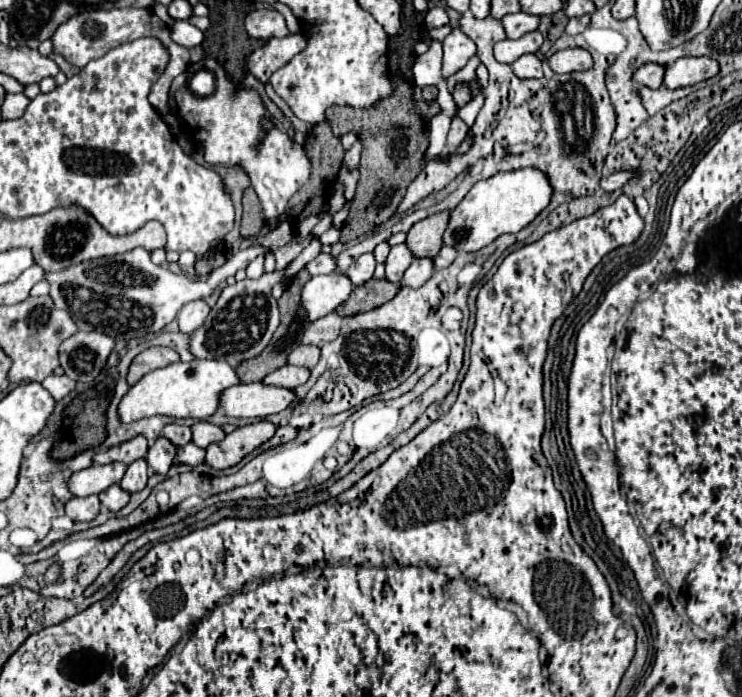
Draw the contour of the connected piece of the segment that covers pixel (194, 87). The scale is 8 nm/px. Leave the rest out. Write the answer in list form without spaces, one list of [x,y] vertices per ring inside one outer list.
[[[198,69],[190,79],[188,79],[188,89],[196,95],[196,97],[208,97],[214,93],[216,87],[216,79],[212,75],[212,71],[208,69]]]

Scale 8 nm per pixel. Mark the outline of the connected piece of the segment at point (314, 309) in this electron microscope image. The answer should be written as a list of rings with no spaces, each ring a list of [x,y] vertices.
[[[328,273],[328,275],[316,275],[310,277],[308,283],[304,283],[300,293],[300,305],[304,307],[308,321],[316,321],[328,313],[332,313],[338,305],[342,305],[354,285],[346,275]]]

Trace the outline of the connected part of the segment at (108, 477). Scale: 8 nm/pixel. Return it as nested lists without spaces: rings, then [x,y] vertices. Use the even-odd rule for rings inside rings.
[[[108,463],[108,465],[90,465],[88,469],[76,471],[68,479],[68,489],[74,497],[88,497],[106,491],[110,485],[118,483],[126,473],[124,463]]]

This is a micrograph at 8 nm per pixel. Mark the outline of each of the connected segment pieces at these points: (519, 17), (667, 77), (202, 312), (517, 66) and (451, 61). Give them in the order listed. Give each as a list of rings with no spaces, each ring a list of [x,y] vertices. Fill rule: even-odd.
[[[518,11],[514,15],[504,15],[504,19],[502,19],[508,39],[520,39],[522,35],[526,35],[530,31],[536,31],[538,23],[540,23],[540,19],[536,15],[528,15],[522,11]]]
[[[682,57],[674,63],[666,65],[664,73],[664,87],[668,89],[680,89],[686,85],[696,85],[700,81],[706,81],[718,73],[716,59],[710,57]]]
[[[198,299],[198,301],[192,301],[192,303],[186,303],[180,313],[178,313],[178,323],[180,323],[180,331],[182,333],[194,333],[208,317],[210,313],[210,305],[204,301],[204,299]]]
[[[522,55],[512,63],[512,71],[520,79],[540,79],[542,73],[542,61],[536,55]]]
[[[454,29],[446,39],[444,39],[444,65],[442,65],[442,75],[452,77],[456,75],[468,59],[476,55],[476,43],[462,31]]]

